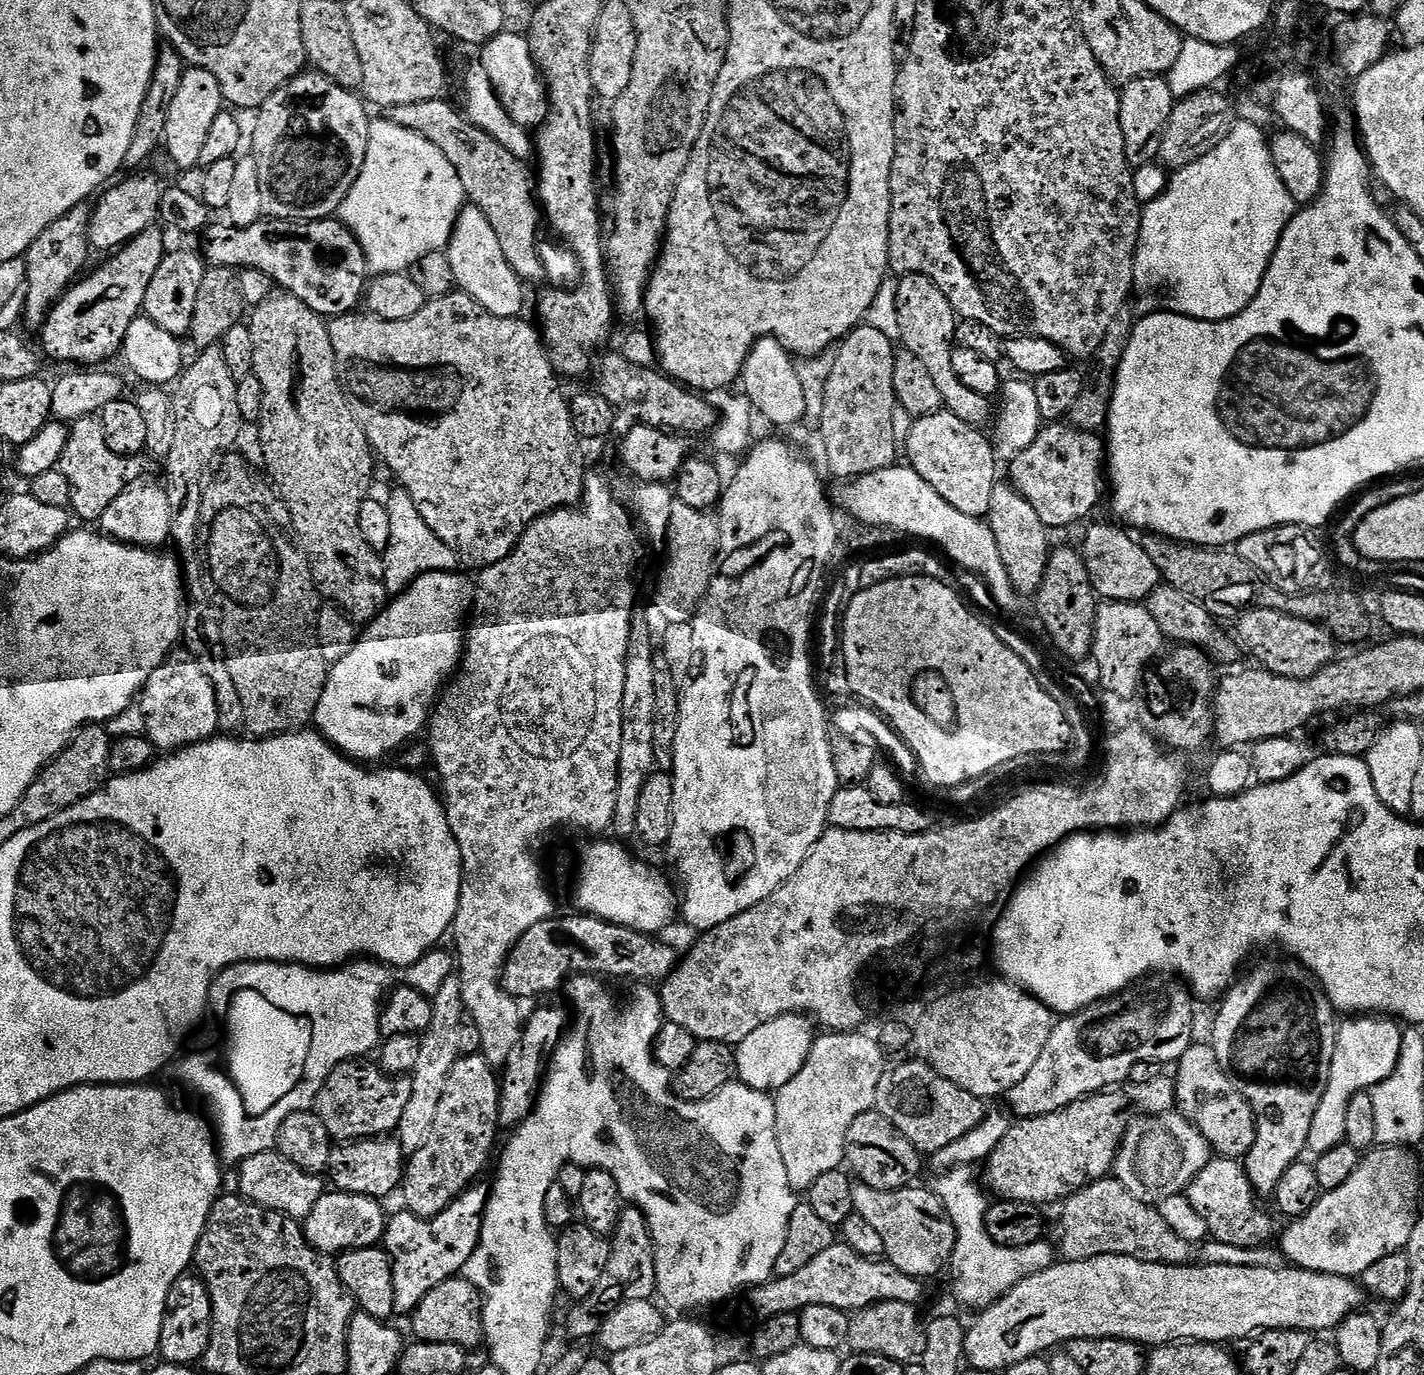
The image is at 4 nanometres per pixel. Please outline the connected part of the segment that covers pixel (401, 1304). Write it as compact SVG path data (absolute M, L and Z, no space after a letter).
M477 1182L458 1197L442 1214L423 1220L421 1216L400 1210L396 1217L387 1221L382 1247L392 1260L394 1270L394 1306L397 1313L411 1314L416 1307L442 1282L459 1276L464 1271L470 1254L480 1241L484 1211L488 1205L490 1188L487 1183Z

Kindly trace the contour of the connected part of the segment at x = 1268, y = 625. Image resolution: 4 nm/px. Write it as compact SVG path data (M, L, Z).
M1249 607L1239 613L1240 621L1236 624L1235 639L1239 647L1253 656L1255 663L1272 672L1275 676L1292 676L1303 680L1337 659L1338 647L1328 629L1315 624L1312 620L1304 620L1301 616L1287 616L1284 612L1269 608Z

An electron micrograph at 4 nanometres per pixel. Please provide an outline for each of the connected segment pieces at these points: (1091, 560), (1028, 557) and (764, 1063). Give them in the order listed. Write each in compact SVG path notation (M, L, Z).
M1115 523L1091 524L1087 525L1089 528L1084 532L1082 555L1086 570L1090 574L1092 589L1096 591L1097 597L1104 602L1117 600L1123 604L1147 601L1154 589L1160 587L1162 581L1158 566L1154 566L1150 554L1146 554L1143 543L1139 539L1135 540L1132 537L1135 535L1131 531Z
M997 482L990 490L986 523L992 529L996 549L1002 558L1002 566L1006 566L1006 574L1013 588L1020 594L1039 592L1050 555L1050 530L1038 518L1034 506L1030 506L1030 502L1026 502L1026 498L1022 498L1022 494L1018 494L1011 483Z
M803 1014L779 1016L766 1022L766 1026L758 1026L754 1034L735 1045L736 1076L739 1083L766 1093L786 1086L786 1082L790 1082L790 1078L802 1070L810 1054L814 1039L812 1028L814 1029L813 1021Z

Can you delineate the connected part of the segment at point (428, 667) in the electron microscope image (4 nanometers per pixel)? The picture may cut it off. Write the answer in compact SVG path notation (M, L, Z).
M459 571L454 572L427 572L417 578L413 584L409 584L403 592L399 593L385 607L384 611L371 621L363 629L362 635L357 639L356 644L348 651L342 659L335 661L328 669L328 681L322 690L322 698L318 698L316 715L314 717L315 731L319 732L332 747L344 753L349 760L357 762L384 762L388 755L399 753L409 742L415 741L416 735L425 731L430 719L430 713L445 687L446 681L459 669L464 642L466 639L466 617L474 603L474 584L471 579L460 576Z

